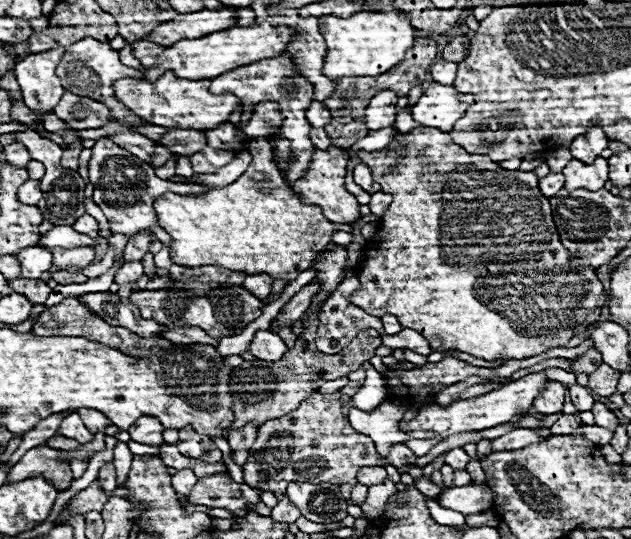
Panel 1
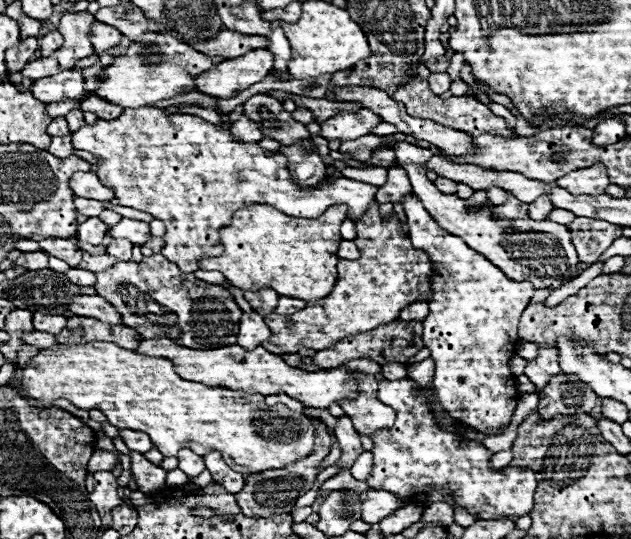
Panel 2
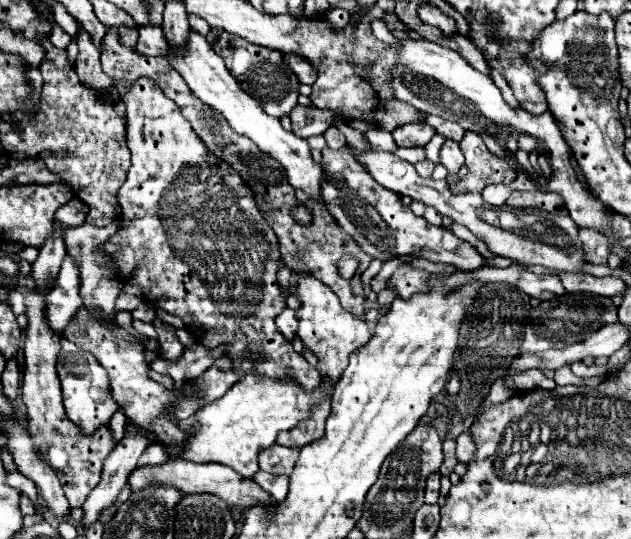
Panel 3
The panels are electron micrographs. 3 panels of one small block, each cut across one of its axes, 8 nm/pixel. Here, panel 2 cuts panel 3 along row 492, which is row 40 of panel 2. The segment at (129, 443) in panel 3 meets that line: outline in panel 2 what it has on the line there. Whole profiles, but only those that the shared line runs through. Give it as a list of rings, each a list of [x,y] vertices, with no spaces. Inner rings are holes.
[[[102,22],[92,24],[92,46],[98,54],[106,52],[108,48],[114,48],[120,42],[120,38],[122,34],[112,26],[104,26]]]

